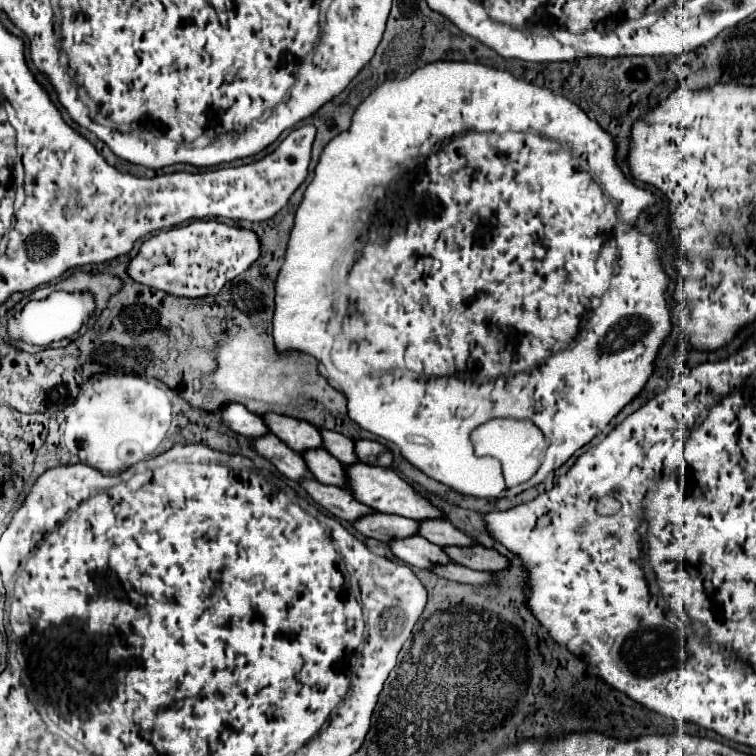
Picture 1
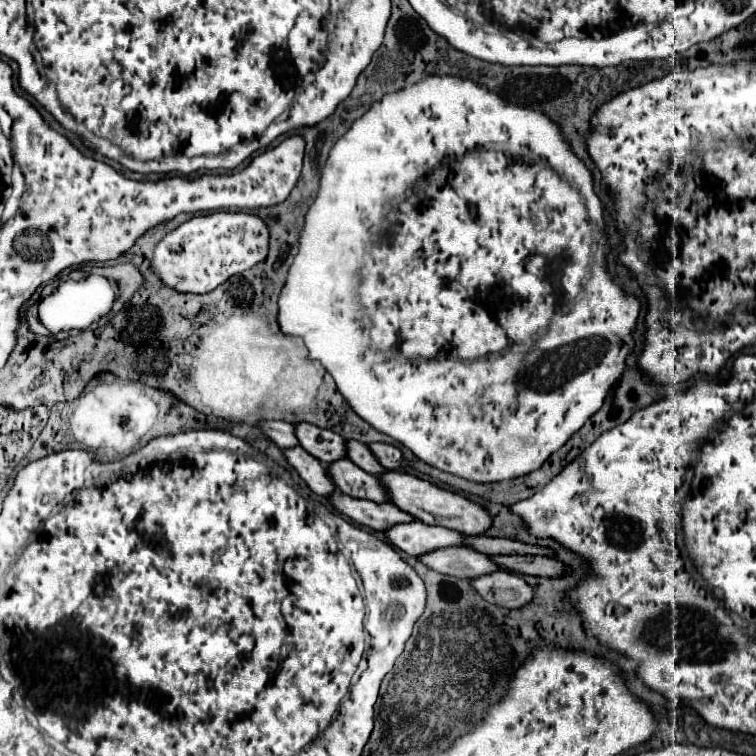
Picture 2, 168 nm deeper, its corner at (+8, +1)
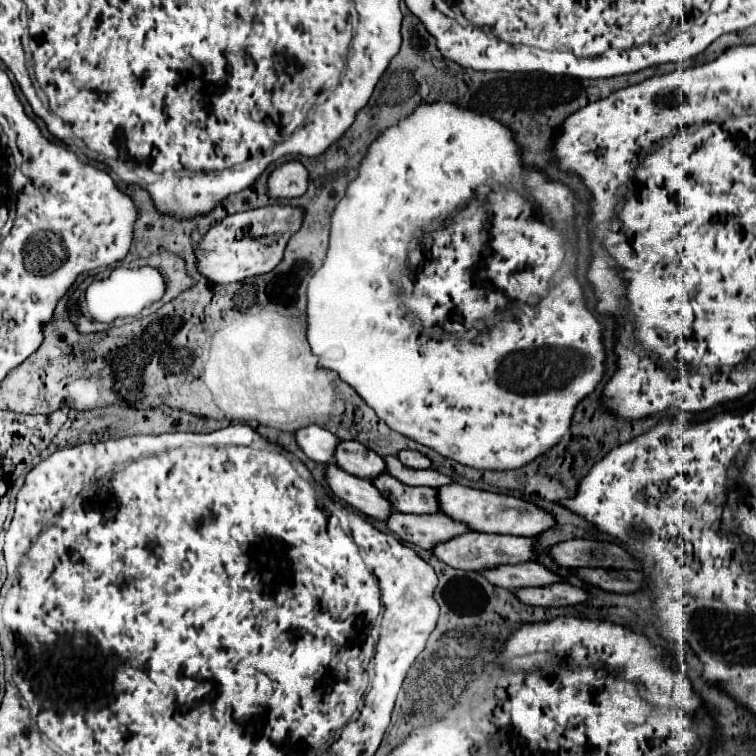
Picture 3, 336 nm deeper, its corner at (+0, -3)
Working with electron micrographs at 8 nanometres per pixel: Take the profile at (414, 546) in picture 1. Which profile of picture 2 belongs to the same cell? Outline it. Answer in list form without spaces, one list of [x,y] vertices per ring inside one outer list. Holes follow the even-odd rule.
[[[448,547],[432,551],[428,555],[422,555],[420,561],[438,573],[454,575],[460,579],[476,579],[500,569],[490,555],[484,555],[470,547]]]

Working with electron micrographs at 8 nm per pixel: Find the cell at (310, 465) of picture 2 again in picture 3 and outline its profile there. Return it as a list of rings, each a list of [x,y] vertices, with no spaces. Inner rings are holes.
[[[334,463],[326,465],[324,477],[326,477],[330,491],[338,499],[342,499],[348,505],[352,505],[354,509],[358,509],[362,515],[384,521],[392,513],[392,505],[374,489],[374,485],[368,479],[350,475]]]

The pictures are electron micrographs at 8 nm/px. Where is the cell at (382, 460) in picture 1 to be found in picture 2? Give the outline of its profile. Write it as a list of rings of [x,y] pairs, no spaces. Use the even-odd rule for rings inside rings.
[[[372,443],[370,449],[372,449],[374,455],[378,455],[378,461],[380,461],[386,469],[394,469],[394,471],[400,469],[400,465],[402,465],[402,461],[404,461],[404,455],[402,455],[402,451],[400,451],[398,447],[386,445],[386,443]]]

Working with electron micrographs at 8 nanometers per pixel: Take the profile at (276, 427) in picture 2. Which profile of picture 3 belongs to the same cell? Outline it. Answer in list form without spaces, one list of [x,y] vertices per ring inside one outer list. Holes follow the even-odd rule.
[[[318,425],[302,427],[294,433],[294,437],[296,437],[296,443],[300,445],[300,449],[306,453],[306,457],[310,457],[316,463],[330,463],[332,451],[340,441],[336,435],[332,435],[330,431],[318,427]]]

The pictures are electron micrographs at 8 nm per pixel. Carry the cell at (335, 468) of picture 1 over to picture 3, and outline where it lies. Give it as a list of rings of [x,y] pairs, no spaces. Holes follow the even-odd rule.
[[[378,475],[372,479],[374,487],[386,497],[400,513],[438,513],[436,489],[404,485],[392,475]]]

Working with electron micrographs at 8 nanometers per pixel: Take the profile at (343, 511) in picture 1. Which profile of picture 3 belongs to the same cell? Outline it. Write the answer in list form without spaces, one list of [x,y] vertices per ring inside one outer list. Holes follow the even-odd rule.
[[[394,511],[386,519],[386,527],[394,535],[398,535],[402,541],[422,549],[432,549],[436,543],[442,543],[446,539],[452,539],[468,531],[466,525],[454,523],[452,519],[440,513],[406,515],[406,513]]]

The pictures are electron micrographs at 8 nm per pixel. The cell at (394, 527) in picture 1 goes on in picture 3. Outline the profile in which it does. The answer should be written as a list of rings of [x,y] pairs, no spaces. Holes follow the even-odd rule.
[[[462,533],[454,539],[438,543],[438,547],[432,549],[432,555],[440,559],[442,563],[454,567],[454,569],[464,569],[464,571],[482,571],[490,569],[496,565],[504,563],[522,563],[522,561],[532,561],[534,559],[534,539],[528,537],[514,537],[514,535],[488,535],[488,533]]]

